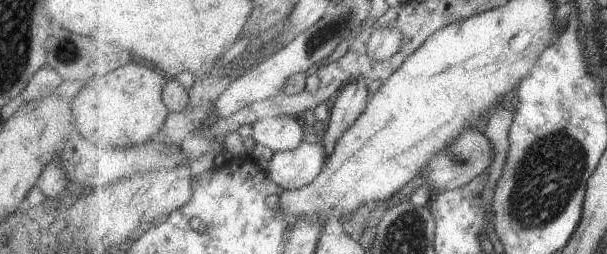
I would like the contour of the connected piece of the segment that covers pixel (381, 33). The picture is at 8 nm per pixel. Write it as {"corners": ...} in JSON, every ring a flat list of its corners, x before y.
{"corners":[[390,25,377,27,369,35,366,52,377,61,389,59,401,50,404,38,399,28]]}

